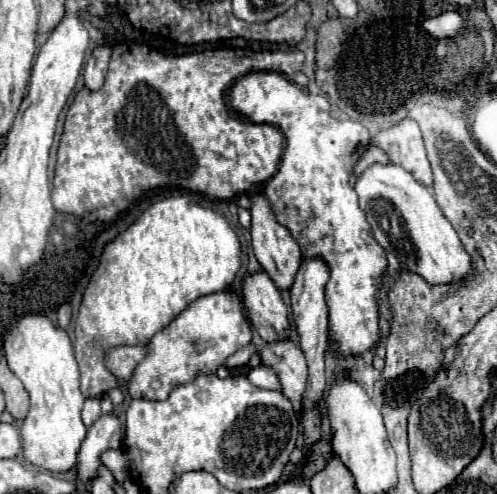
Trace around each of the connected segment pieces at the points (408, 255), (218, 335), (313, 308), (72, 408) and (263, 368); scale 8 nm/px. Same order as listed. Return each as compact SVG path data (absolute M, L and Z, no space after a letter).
M373 163L355 183L359 207L367 215L377 243L393 253L409 271L419 273L427 283L453 283L471 269L471 257L463 249L453 225L445 219L433 193L399 165Z
M225 289L199 297L149 339L147 357L135 367L125 389L131 399L167 399L177 385L187 385L199 375L215 375L217 367L249 341L251 327L237 293Z
M303 257L301 259L301 267L295 275L295 281L289 289L291 293L291 303L293 303L293 319L295 319L295 327L299 333L299 341L301 341L301 349L303 355L307 359L309 365L309 381L307 381L307 391L305 391L305 415L301 417L303 427L305 427L305 443L311 445L321 437L321 415L317 411L317 401L323 397L325 393L325 351L327 351L327 341L329 341L329 309L327 309L327 301L325 301L325 285L329 281L329 269L327 263L321 257Z
M27 315L5 339L3 351L9 369L21 379L31 397L31 407L21 427L25 459L45 471L71 471L77 465L77 453L87 429L81 421L83 395L79 391L79 367L67 333L43 315Z
M259 365L259 367L251 369L251 371L249 371L249 381L251 381L255 387L281 391L281 389L279 389L279 377L275 377L275 371L273 371L269 365Z

